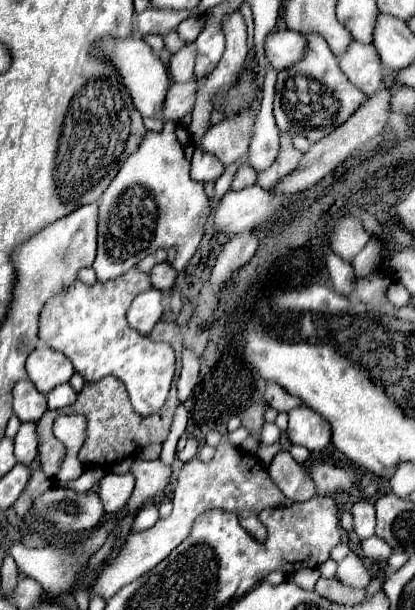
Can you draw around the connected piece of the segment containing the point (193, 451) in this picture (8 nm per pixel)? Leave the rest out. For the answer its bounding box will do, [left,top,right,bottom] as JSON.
[178,438,198,462]

